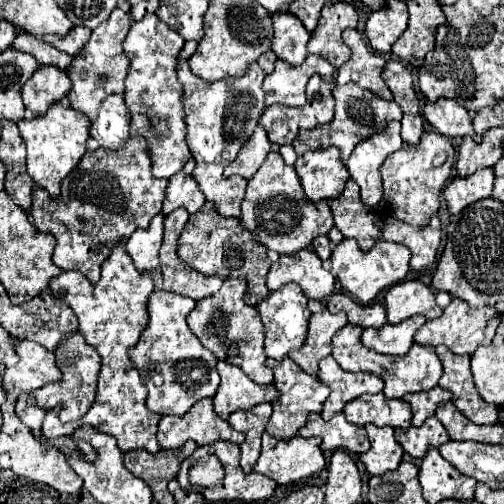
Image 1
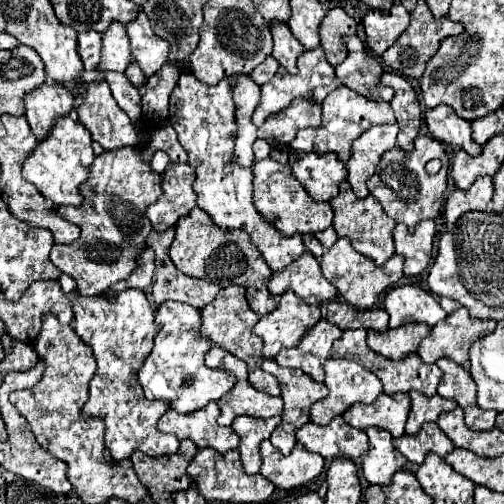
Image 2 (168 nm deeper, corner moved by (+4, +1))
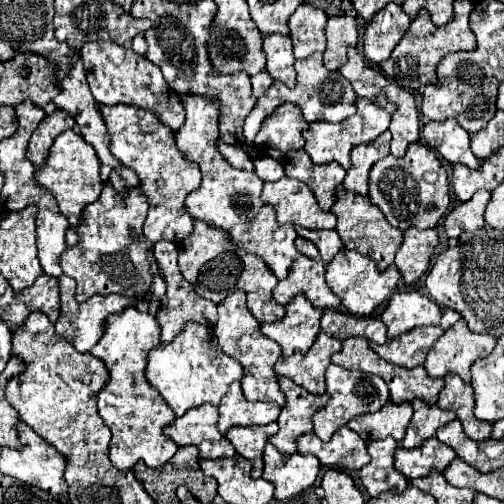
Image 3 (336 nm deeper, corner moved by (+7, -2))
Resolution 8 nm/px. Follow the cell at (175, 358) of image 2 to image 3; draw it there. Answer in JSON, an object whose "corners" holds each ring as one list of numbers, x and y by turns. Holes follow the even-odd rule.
{"corners":[[189,322,189,326,185,326,185,332,179,334,175,342,159,344,159,348,149,354,147,380,159,390,159,394,165,398,175,416,183,416,187,410,197,408,205,402,217,406,227,394,229,386,241,378,241,366,233,362,233,358,225,356,225,352,217,344,213,330,205,326,201,328,195,322]]}

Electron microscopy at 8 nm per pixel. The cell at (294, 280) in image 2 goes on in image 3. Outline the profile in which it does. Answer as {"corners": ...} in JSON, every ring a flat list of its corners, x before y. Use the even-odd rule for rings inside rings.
{"corners":[[299,256,285,280,279,280,279,284,273,290,273,296,279,304,287,306,297,294,305,294,309,302,321,310,325,308,339,308,341,300,337,294,329,290,325,284,325,266,323,262,317,262,307,256]]}

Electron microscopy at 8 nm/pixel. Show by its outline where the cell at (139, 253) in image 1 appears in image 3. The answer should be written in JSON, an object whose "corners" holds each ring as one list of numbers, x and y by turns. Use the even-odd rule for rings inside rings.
{"corners":[[63,274,63,276,59,276,59,286,61,286,61,314,55,322,55,330,57,330,59,338,65,338,67,342,71,342,77,352,89,352,101,340,107,318,111,314,123,312,127,306,133,304,133,302,129,302,129,298,117,298,117,294,93,296,93,298,89,298,89,302,77,304,75,302,75,280]]}

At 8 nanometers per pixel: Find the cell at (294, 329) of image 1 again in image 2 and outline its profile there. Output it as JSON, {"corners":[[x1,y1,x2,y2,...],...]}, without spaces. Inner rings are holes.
{"corners":[[292,291,278,297,278,307,260,317,254,333,264,339,262,357,274,357,282,347,296,347,304,331,322,317,320,305,308,305,296,299]]}

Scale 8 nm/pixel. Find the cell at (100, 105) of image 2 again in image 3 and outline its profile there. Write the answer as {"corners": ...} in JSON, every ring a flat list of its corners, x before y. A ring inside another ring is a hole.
{"corners":[[101,104,101,114,109,130,111,154,139,176,137,188,147,196,149,212,143,224,145,238,153,244,159,240,181,242,193,232,193,218,185,210,185,198,201,186,199,166,185,160,185,156,175,146,173,132,157,118,155,112,129,104]]}

